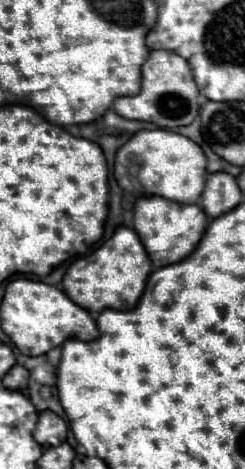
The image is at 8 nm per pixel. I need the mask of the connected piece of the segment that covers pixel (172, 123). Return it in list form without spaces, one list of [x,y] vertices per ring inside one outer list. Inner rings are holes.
[[[151,50],[147,62],[143,64],[141,92],[137,96],[117,98],[113,102],[113,110],[127,120],[151,122],[159,128],[173,130],[179,126],[187,126],[195,120],[195,116],[199,114],[197,96],[199,96],[199,90],[193,82],[193,74],[187,60],[169,50]]]

